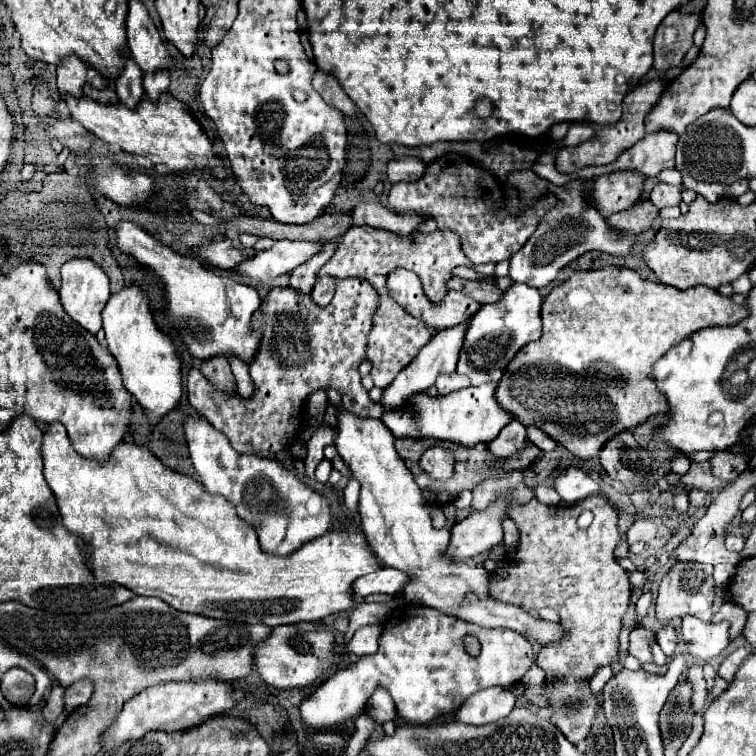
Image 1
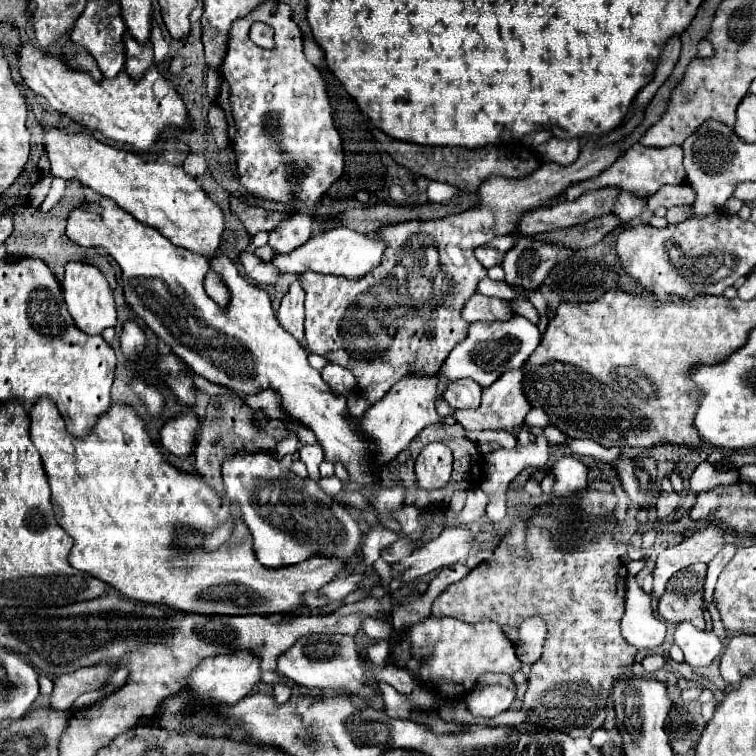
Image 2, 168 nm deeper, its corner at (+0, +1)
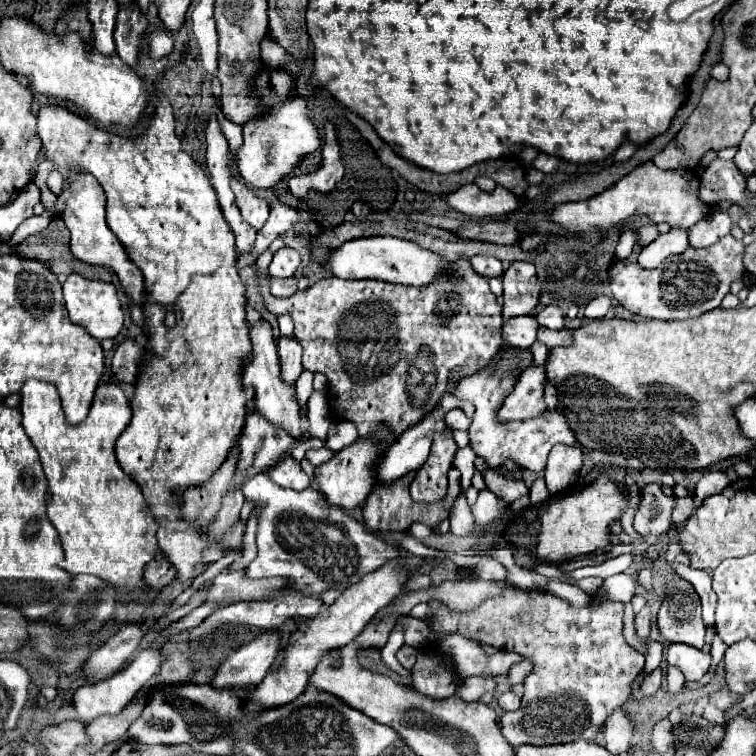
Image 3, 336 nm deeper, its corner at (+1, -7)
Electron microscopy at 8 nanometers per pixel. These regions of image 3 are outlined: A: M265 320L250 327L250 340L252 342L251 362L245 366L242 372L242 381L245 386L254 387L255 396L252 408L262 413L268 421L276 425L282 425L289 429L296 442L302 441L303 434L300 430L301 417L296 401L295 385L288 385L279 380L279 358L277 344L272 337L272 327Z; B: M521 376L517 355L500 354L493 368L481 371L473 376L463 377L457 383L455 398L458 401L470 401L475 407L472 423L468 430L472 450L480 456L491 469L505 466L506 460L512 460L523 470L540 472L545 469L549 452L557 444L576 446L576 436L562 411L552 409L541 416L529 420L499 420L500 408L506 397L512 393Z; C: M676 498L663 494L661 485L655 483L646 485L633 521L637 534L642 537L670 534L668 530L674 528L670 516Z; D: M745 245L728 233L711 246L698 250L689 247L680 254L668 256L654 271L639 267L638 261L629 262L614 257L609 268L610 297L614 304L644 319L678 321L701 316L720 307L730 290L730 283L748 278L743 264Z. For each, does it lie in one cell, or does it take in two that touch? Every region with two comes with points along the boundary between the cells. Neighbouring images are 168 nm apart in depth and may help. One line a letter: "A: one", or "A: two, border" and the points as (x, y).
A: one
B: one
C: one
D: one

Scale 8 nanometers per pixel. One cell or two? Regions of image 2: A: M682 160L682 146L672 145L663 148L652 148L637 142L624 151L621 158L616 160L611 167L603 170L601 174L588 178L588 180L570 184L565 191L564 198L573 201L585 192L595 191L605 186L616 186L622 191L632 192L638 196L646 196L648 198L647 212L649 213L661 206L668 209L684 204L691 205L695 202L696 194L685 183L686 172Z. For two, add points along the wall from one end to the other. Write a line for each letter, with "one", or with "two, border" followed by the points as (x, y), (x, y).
A: two, border (684, 183), (664, 184), (647, 197)

